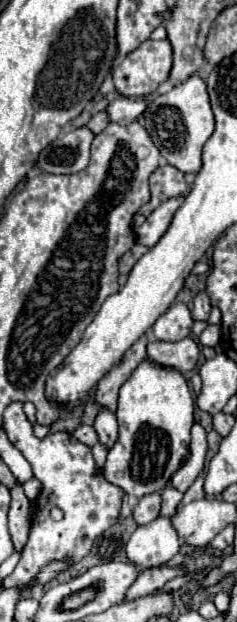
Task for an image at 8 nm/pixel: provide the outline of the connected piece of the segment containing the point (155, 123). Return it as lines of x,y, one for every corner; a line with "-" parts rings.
191,76
189,80
177,84
171,92
157,96
147,106
143,122
153,144
171,166
183,174
197,174
201,170
201,152
215,130
215,120
207,96
207,86
199,76

